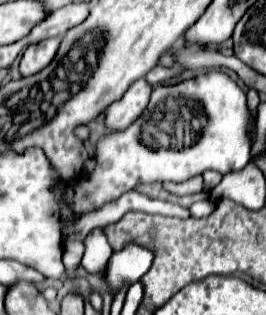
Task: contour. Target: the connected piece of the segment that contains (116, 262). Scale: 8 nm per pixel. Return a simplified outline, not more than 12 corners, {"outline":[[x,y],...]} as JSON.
{"outline":[[136,241],[108,261],[112,293],[136,283],[152,265],[154,253]]}

